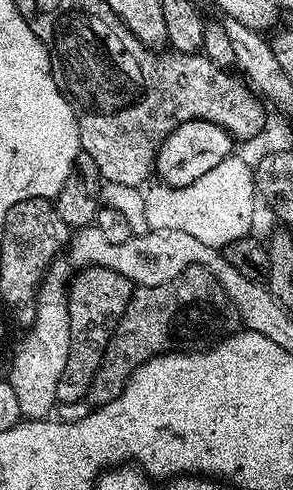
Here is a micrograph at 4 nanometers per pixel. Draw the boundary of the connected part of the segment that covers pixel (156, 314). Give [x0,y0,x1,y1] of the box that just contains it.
[88,265,239,406]

